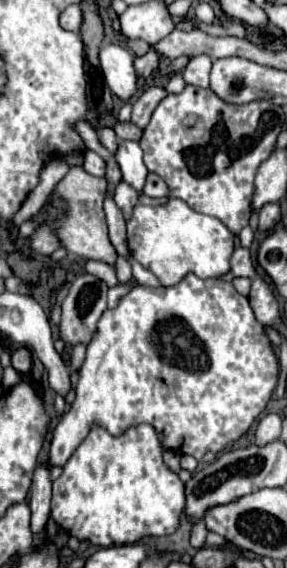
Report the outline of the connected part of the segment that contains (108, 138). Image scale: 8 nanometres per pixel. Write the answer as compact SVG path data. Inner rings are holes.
M101 126L97 130L97 136L99 136L99 142L109 150L109 152L115 152L119 148L119 140L117 140L117 134L113 128L109 126Z

